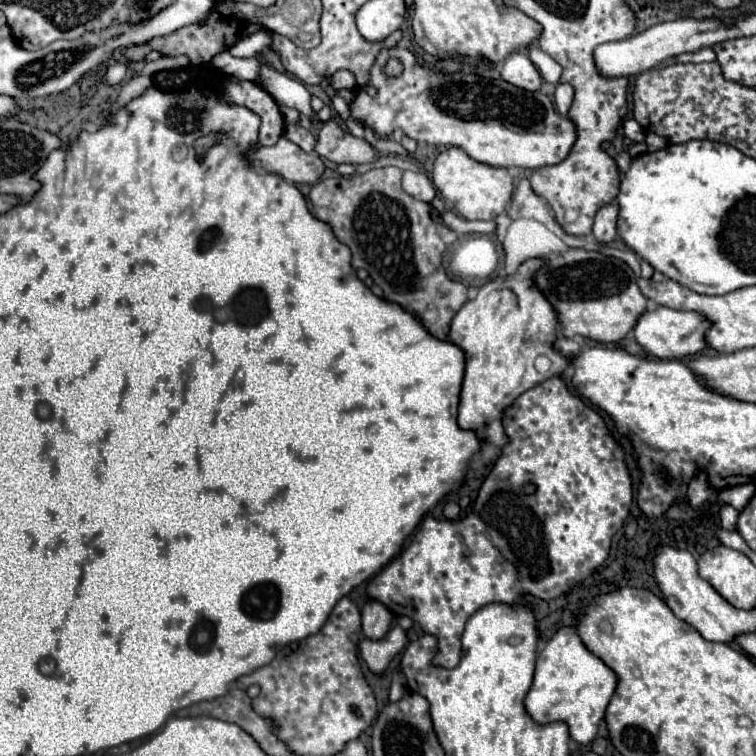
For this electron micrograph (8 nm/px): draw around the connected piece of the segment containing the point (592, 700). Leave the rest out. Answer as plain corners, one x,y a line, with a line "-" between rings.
573,627
559,629
537,655
535,679
525,697
525,711
535,723
563,721
569,727
571,739
579,745
589,745
595,735
599,721
605,715
609,699
617,687
617,675
587,647
581,647

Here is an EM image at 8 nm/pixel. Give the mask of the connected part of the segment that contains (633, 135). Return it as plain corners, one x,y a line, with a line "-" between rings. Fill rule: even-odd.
625,119
625,121
623,121
623,133
625,133
631,141
635,141
635,143
639,143
639,141
645,139
645,131
641,129
641,125
639,125
635,119

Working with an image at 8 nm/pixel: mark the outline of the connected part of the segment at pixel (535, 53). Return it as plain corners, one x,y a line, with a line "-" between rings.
533,41
527,51
529,51
531,61
533,61
533,63
537,65
537,69
541,71
543,79
545,79
547,83
559,83
559,77
561,77
561,67
559,67
559,63
555,63
551,57
547,57
547,55
539,49
539,43
537,43
537,41

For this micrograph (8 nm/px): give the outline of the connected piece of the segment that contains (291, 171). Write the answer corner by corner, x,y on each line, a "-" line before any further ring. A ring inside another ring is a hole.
281,137
273,147
249,149
245,157
249,163
259,163
269,173
281,175
287,183
315,185
325,169
317,153
303,153
285,137

